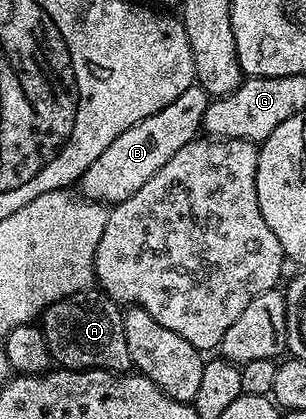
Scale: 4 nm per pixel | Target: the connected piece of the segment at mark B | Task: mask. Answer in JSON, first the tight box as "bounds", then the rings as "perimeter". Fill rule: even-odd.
{"bounds":[78,83,209,207],"perimeter":[[[193,83],[182,91],[182,95],[178,95],[178,99],[174,99],[174,103],[166,103],[162,111],[122,131],[122,135],[118,135],[118,139],[114,139],[114,143],[110,143],[110,147],[106,147],[106,151],[102,151],[102,155],[98,155],[98,159],[86,167],[78,182],[79,192],[87,200],[99,201],[109,207],[130,199],[130,195],[134,195],[134,191],[138,191],[138,187],[142,187],[142,183],[154,175],[154,171],[159,171],[166,164],[170,155],[186,147],[186,143],[197,140],[209,100],[208,92]]]}

